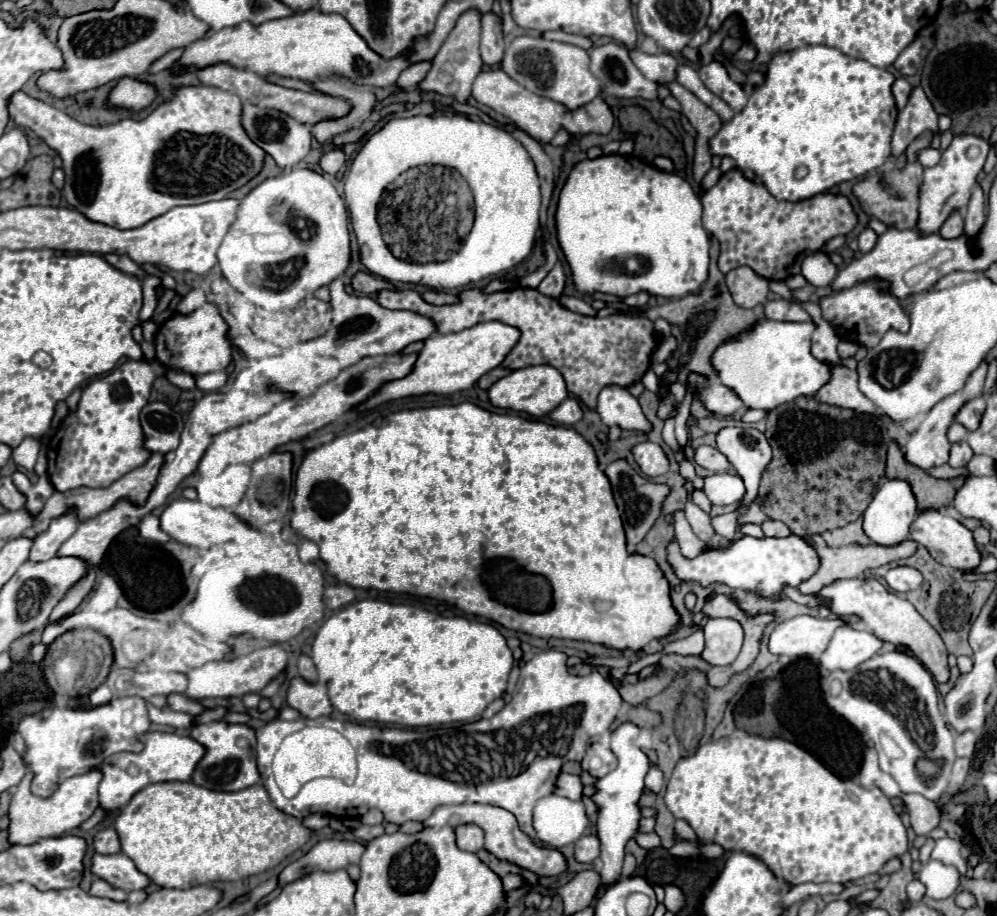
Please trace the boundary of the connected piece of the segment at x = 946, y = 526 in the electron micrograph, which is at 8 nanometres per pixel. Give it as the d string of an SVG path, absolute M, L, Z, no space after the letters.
M936 509L920 511L916 515L916 521L910 525L910 539L924 545L930 551L930 555L946 567L970 571L980 563L980 553L972 539L972 531L968 531L960 521L952 519L950 515L944 515L942 511L936 511Z

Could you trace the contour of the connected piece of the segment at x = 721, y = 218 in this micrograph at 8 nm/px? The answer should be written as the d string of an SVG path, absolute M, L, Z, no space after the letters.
M736 169L724 173L700 201L704 207L702 225L720 241L720 271L728 273L734 267L748 265L758 275L778 281L800 273L800 259L820 251L828 239L850 233L858 221L850 201L842 195L820 193L796 203L776 201L762 183L744 179Z

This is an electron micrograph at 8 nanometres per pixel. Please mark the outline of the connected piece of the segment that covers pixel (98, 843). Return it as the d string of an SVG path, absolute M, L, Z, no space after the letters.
M112 827L98 831L94 835L94 849L96 849L96 853L104 853L104 855L118 853L120 851L120 839L118 839L116 831Z

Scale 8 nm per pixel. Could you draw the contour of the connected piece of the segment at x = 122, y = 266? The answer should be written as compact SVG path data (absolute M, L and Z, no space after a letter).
M106 253L104 259L114 265L116 269L124 271L124 273L130 273L130 275L138 275L138 277L144 277L144 271L138 267L138 263L134 263L128 255L116 255L116 253Z

